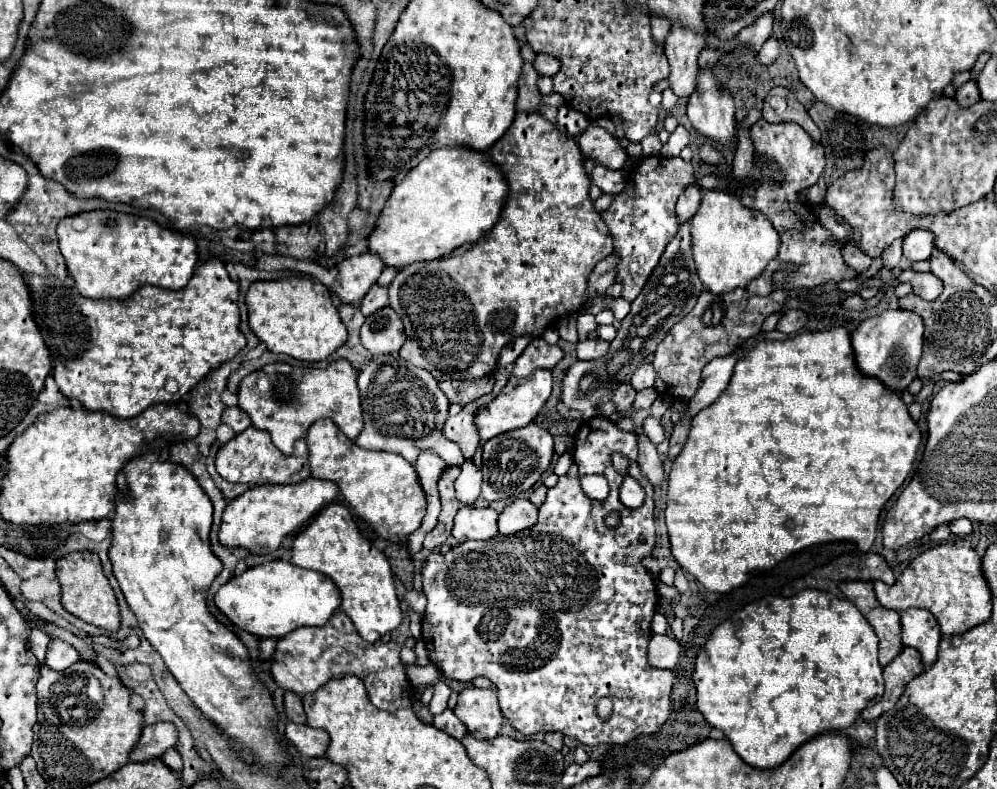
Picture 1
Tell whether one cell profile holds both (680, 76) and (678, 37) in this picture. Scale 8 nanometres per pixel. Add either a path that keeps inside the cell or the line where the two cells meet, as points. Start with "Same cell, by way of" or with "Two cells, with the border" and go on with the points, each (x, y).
Same cell, by way of (670, 51)

